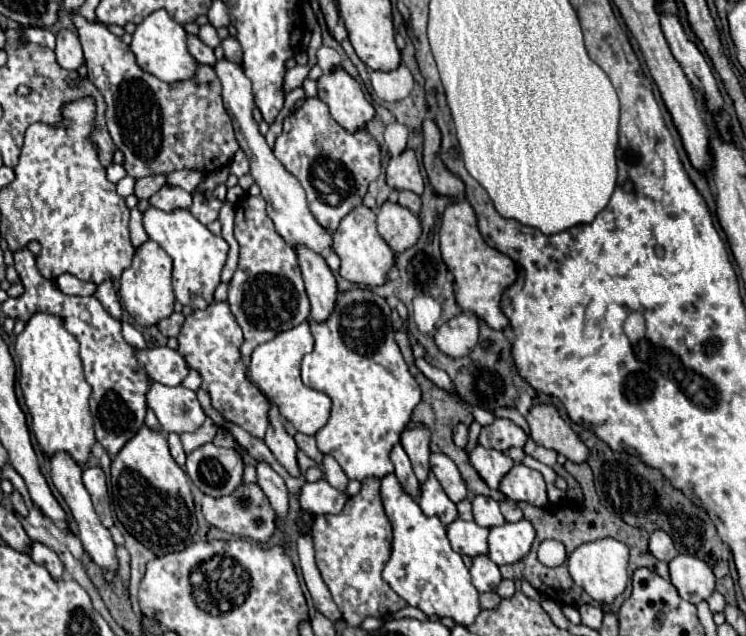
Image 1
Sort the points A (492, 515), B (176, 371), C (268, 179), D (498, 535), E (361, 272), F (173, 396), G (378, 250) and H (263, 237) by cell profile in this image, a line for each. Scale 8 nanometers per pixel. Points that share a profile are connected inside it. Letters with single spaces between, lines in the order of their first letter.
A
B
C
D
E G
F
H

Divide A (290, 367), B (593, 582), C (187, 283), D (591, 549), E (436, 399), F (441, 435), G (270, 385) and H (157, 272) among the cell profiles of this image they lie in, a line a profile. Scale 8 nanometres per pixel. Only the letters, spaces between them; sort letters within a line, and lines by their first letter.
A G
B D
C
E F
H

